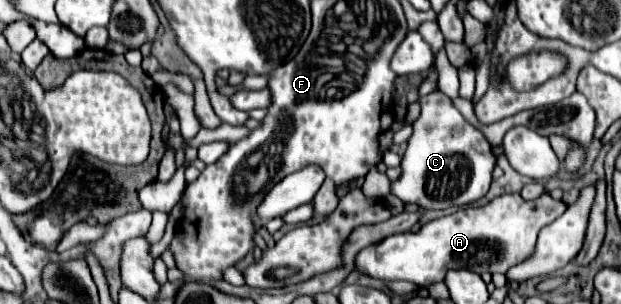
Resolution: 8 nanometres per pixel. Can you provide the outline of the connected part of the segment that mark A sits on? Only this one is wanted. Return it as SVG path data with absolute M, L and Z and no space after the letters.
M520 193L500 195L484 207L464 207L452 215L434 219L434 221L422 225L420 231L406 231L406 233L390 235L380 245L370 245L370 247L362 249L356 255L356 267L360 273L382 279L382 281L398 281L400 279L400 281L410 281L416 285L430 285L434 281L444 281L444 275L450 267L452 269L468 269L478 275L482 275L484 271L506 273L510 267L514 267L534 255L540 229L550 225L564 211L566 211L566 203L552 199L548 193L534 201L524 201L520 197Z

